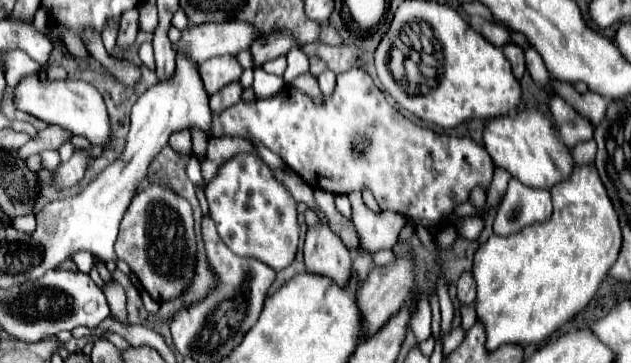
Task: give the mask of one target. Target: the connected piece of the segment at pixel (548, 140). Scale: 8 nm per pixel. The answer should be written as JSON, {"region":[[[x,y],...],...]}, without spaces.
{"region":[[[527,108],[515,118],[493,118],[485,128],[483,140],[485,150],[489,152],[493,162],[527,186],[553,188],[555,184],[567,180],[571,176],[571,168],[575,166],[571,148],[563,144],[563,140],[551,124],[551,118],[539,108]]]}

